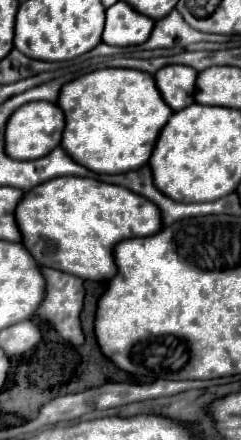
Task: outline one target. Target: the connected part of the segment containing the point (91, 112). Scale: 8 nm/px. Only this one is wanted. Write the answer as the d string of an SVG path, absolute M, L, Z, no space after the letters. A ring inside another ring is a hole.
M101 68L73 82L67 82L61 88L57 104L63 108L67 116L67 128L63 132L61 146L69 152L69 156L77 164L83 164L85 168L97 174L123 174L147 164L163 126L169 122L173 114L173 110L161 98L153 76L147 72L129 70L129 68Z

